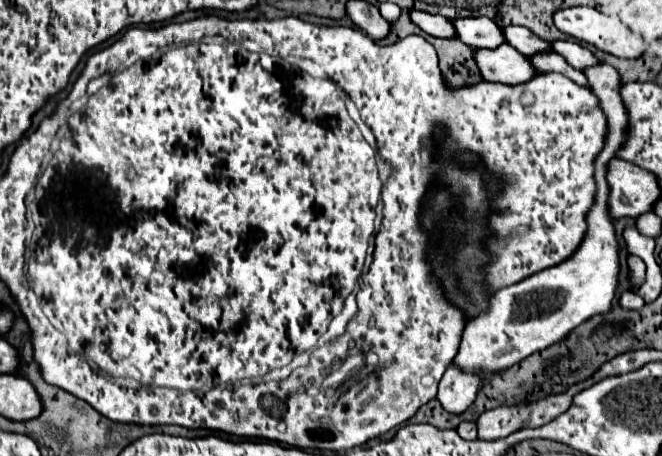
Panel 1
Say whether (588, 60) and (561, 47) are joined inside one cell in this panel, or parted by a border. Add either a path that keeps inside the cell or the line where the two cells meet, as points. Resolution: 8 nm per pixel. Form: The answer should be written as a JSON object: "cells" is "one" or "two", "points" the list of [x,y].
{"cells":"one","points":[[574,52]]}

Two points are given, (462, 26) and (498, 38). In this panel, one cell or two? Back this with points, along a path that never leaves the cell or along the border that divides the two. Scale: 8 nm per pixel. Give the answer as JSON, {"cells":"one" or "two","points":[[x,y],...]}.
{"cells":"one","points":[[495,35]]}

